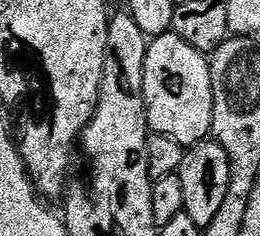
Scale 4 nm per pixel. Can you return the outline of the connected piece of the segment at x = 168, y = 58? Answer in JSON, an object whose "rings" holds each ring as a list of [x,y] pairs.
{"rings":[[[166,32],[149,43],[144,67],[144,105],[148,127],[157,136],[174,138],[185,150],[207,141],[212,134],[214,90],[212,65],[205,53],[194,50],[175,32]]]}

